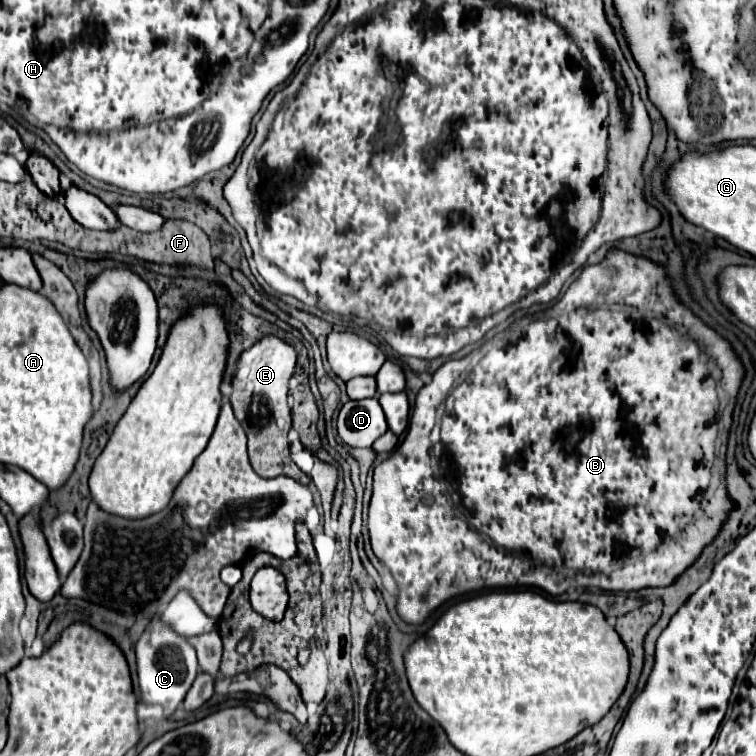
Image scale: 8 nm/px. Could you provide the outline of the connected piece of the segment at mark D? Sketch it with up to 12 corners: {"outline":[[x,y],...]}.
{"outline":[[349,400],[337,432],[349,448],[371,448],[389,430],[379,400]]}

